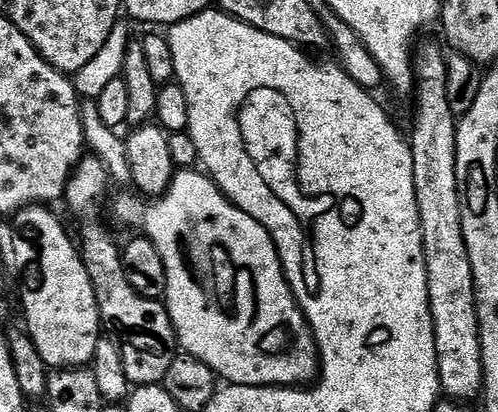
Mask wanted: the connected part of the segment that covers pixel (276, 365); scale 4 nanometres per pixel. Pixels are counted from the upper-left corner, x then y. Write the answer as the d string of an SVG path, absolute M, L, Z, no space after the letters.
M195 168L179 170L171 179L167 190L154 200L146 202L142 197L136 196L134 193L131 194L123 194L116 200L115 218L127 226L143 226L142 233L148 241L155 245L161 260L165 264L165 280L167 281L165 305L175 329L178 345L186 353L204 362L215 373L216 379L232 386L294 386L299 388L310 383L317 374L315 342L307 328L307 319L303 317L303 312L295 302L295 297L291 295L291 288L287 285L287 278L283 275L283 266L279 263L275 245L269 236L269 232L265 232L265 228L261 228L261 224L257 224L257 220L253 220L253 216L241 212L241 208L233 205L206 173Z

